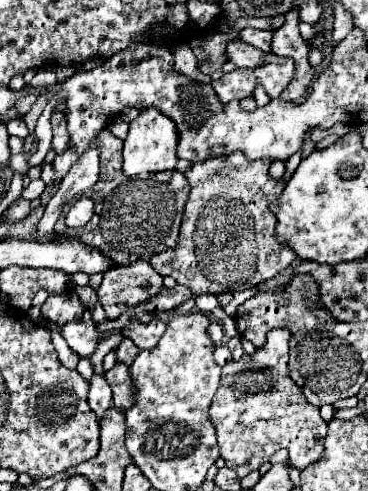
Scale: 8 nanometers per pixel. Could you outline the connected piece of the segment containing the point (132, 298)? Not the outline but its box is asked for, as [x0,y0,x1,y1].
[97,261,163,319]

